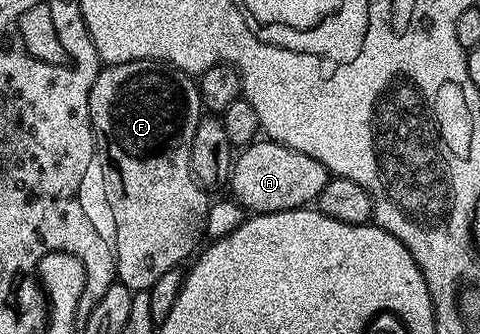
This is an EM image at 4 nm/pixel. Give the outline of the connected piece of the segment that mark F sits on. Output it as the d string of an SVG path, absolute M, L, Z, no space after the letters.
M135 59L129 63L114 63L98 73L90 89L90 121L96 147L104 163L108 199L115 212L115 229L119 231L120 254L116 260L116 279L133 293L147 291L171 267L180 267L183 259L201 246L210 202L209 192L192 176L190 145L194 129L202 118L200 89L193 76L158 63L154 59Z

